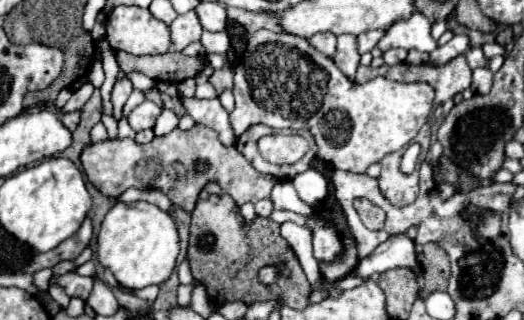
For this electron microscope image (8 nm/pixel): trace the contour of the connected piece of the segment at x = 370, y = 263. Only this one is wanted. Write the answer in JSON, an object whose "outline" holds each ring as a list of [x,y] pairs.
{"outline":[[[407,235],[389,237],[371,255],[361,259],[351,275],[371,277],[397,267],[415,267],[415,243]]]}

